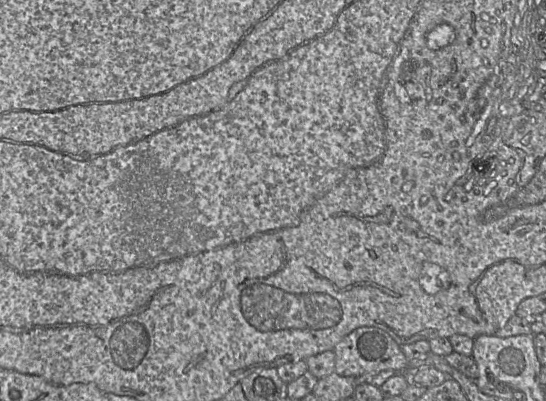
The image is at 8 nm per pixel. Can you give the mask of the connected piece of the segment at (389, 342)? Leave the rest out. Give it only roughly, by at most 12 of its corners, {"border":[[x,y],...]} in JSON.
{"border":[[377,327],[337,343],[335,372],[346,377],[404,372],[401,346]]}

